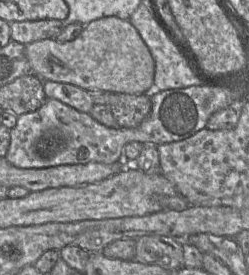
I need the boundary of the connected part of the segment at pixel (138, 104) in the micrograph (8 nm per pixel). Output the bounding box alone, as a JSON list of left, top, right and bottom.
[108,93,152,128]

